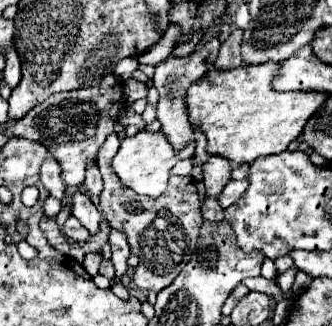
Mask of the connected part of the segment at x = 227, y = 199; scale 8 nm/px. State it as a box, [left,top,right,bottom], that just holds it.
[218,179,246,209]

